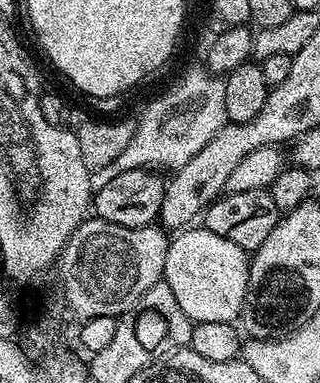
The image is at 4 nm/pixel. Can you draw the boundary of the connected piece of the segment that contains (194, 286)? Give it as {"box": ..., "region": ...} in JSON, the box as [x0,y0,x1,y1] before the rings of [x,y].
{"box":[162,225,250,324],"region":[[[205,225],[179,230],[171,238],[162,273],[164,282],[172,289],[172,293],[176,293],[176,301],[180,301],[180,309],[184,309],[184,313],[195,324],[233,324],[241,316],[250,288],[248,252],[240,249],[240,245],[232,245],[232,241],[212,233]]]}

